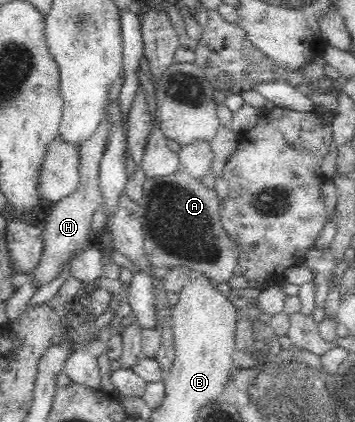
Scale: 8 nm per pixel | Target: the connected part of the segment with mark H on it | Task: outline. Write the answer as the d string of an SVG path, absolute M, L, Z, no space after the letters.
M106 114L94 136L80 145L80 167L78 167L81 178L80 187L72 195L64 197L60 203L52 204L48 210L48 216L44 219L44 249L38 265L30 271L33 284L38 288L46 285L52 279L56 279L62 273L64 265L68 264L76 252L90 246L88 239L94 232L90 226L90 219L95 209L100 208L102 203L99 188L100 179L98 178L98 173L100 173L99 161L110 130Z

